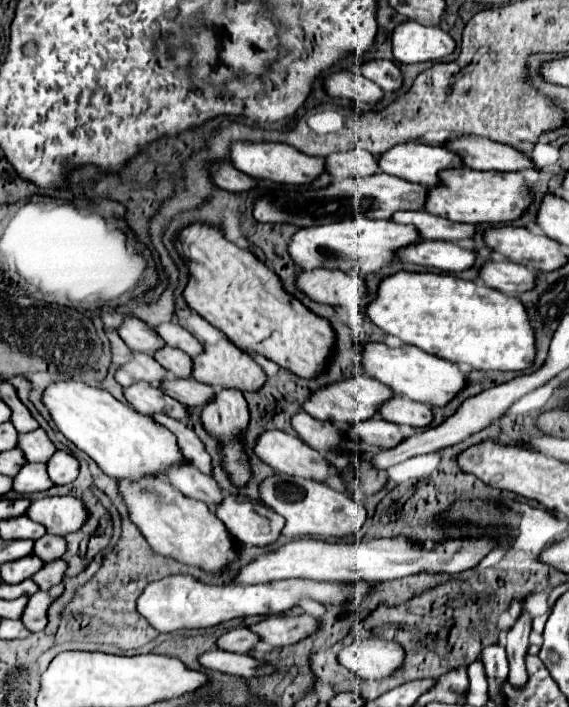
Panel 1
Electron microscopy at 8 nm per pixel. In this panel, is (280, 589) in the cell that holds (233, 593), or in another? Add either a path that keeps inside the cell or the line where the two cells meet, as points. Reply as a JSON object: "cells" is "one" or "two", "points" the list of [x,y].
{"cells":"one","points":[[238,600]]}

